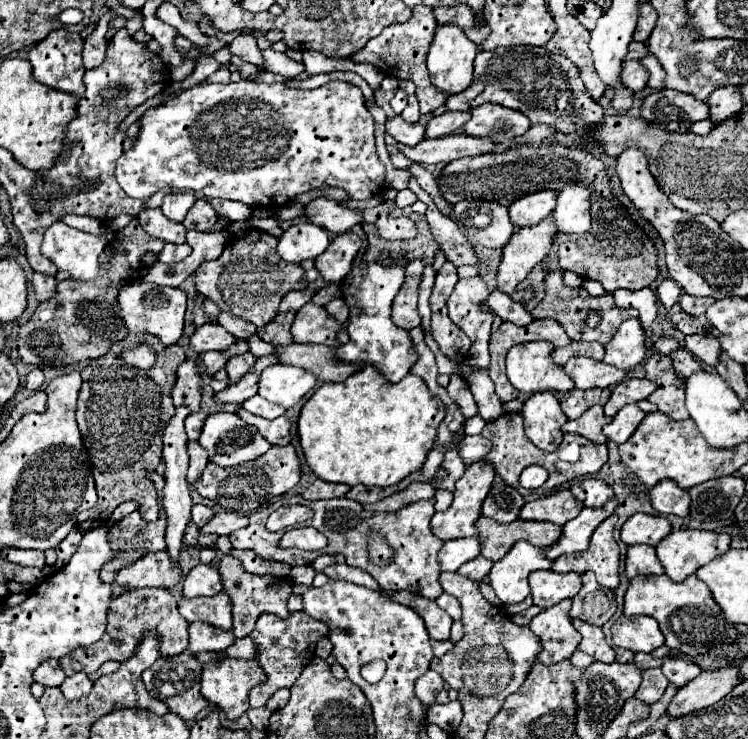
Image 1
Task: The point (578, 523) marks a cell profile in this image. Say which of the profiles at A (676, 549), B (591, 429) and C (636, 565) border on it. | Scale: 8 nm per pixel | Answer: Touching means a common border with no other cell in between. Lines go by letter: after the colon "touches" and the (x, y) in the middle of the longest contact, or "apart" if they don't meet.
A: apart
B: apart
C: apart

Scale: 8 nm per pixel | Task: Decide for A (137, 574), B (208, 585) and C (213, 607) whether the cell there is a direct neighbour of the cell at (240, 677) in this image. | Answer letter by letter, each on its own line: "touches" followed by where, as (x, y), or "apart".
A: apart
B: apart
C: apart

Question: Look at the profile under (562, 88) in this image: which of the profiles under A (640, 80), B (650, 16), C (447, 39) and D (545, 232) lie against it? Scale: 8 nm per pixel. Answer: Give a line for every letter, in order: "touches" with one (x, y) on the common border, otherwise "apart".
A: apart
B: apart
C: touches (473, 66)
D: apart

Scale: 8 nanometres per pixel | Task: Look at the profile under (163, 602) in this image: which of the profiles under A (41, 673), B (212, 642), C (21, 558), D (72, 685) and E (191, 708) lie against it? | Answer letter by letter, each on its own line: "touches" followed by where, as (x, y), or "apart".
A: touches (61, 668)
B: touches (188, 635)
C: apart
D: touches (77, 672)
E: touches (173, 655)

